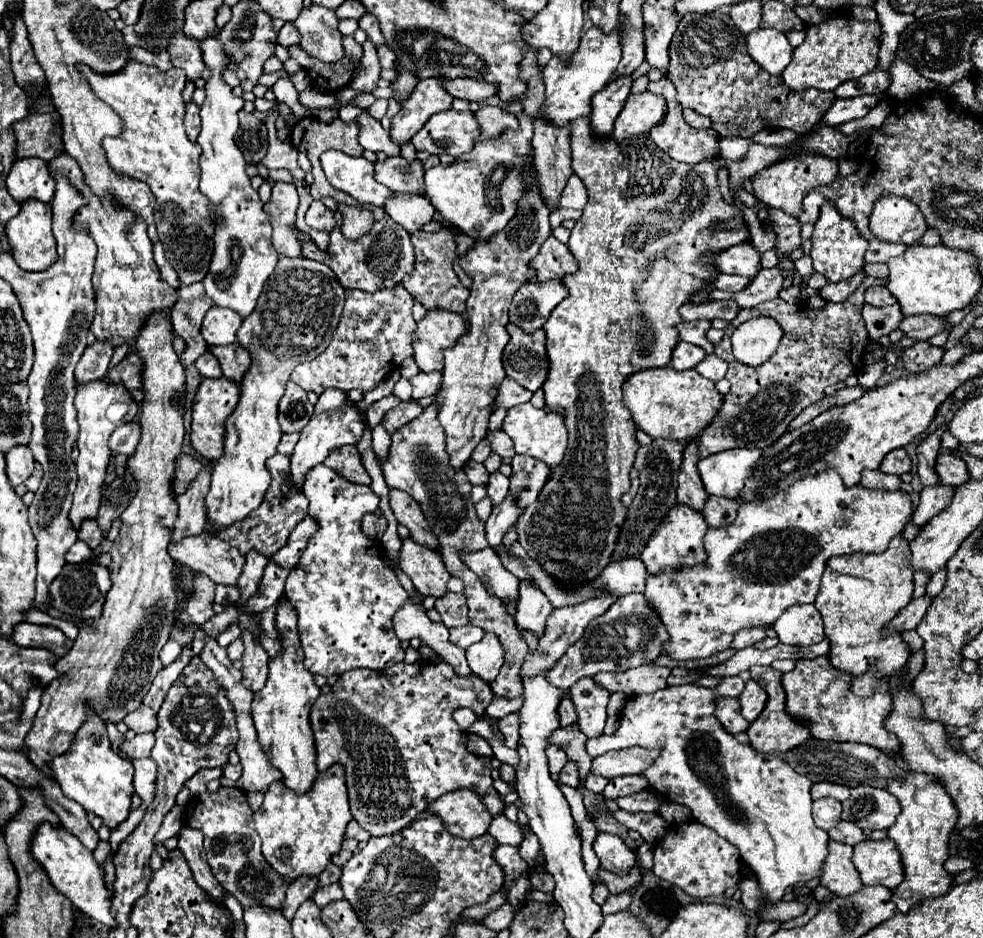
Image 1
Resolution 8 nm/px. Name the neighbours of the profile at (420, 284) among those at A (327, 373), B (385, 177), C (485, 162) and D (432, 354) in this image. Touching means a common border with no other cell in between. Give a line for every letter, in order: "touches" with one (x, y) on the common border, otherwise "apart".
A: touches (407, 291)
B: apart
C: touches (456, 227)
D: touches (444, 308)

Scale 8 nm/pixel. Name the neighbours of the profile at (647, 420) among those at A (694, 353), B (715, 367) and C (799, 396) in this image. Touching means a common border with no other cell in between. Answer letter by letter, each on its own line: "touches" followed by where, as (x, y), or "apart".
A: touches (680, 370)
B: touches (703, 376)
C: touches (712, 418)

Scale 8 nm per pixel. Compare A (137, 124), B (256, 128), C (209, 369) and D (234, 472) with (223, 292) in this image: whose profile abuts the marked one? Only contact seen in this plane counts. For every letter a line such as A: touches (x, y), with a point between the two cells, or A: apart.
A: touches (208, 209)
B: touches (235, 139)
C: apart
D: touches (262, 288)

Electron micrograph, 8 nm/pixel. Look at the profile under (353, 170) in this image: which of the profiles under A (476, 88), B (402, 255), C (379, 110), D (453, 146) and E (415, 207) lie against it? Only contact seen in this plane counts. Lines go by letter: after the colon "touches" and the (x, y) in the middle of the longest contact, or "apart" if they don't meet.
A: apart
B: touches (376, 206)
C: apart
D: apart
E: touches (387, 200)

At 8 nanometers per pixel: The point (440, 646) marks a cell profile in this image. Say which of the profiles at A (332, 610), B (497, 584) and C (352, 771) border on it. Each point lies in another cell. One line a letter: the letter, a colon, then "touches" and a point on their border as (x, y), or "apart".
A: touches (392, 621)
B: apart
C: touches (455, 671)

